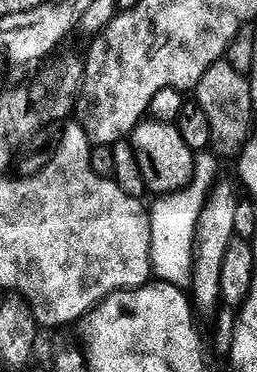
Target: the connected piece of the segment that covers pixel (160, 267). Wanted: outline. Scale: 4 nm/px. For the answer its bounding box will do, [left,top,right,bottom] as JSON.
[150,160,215,289]

